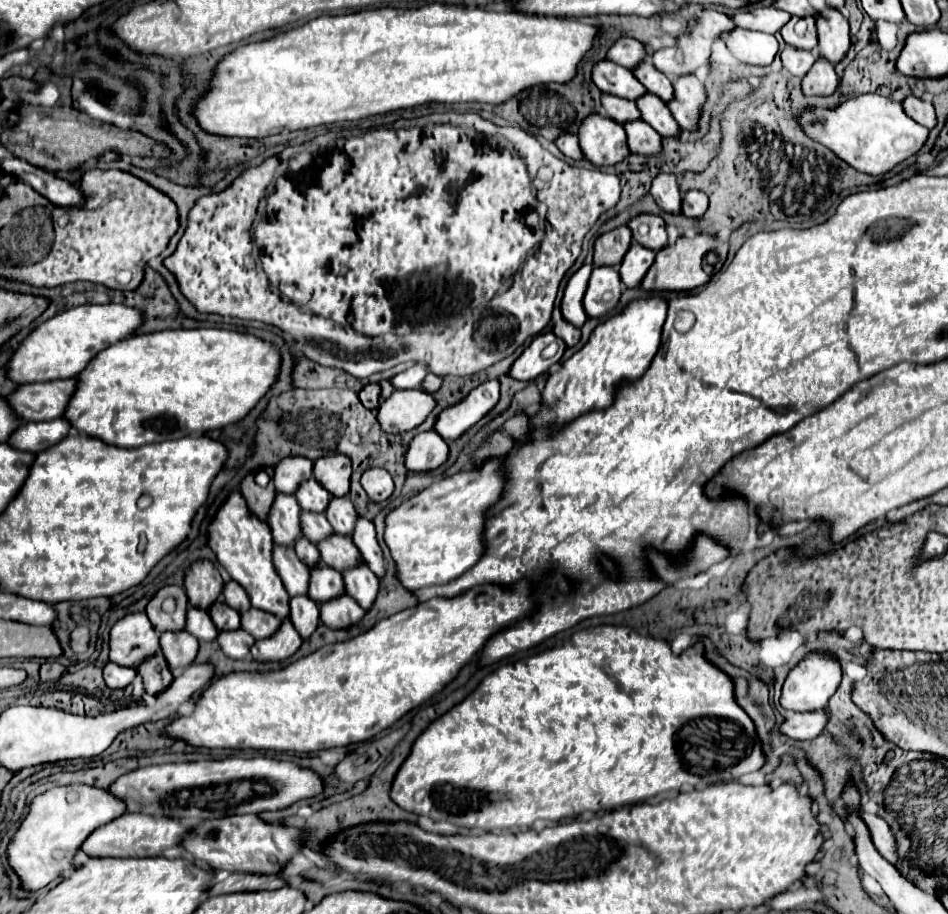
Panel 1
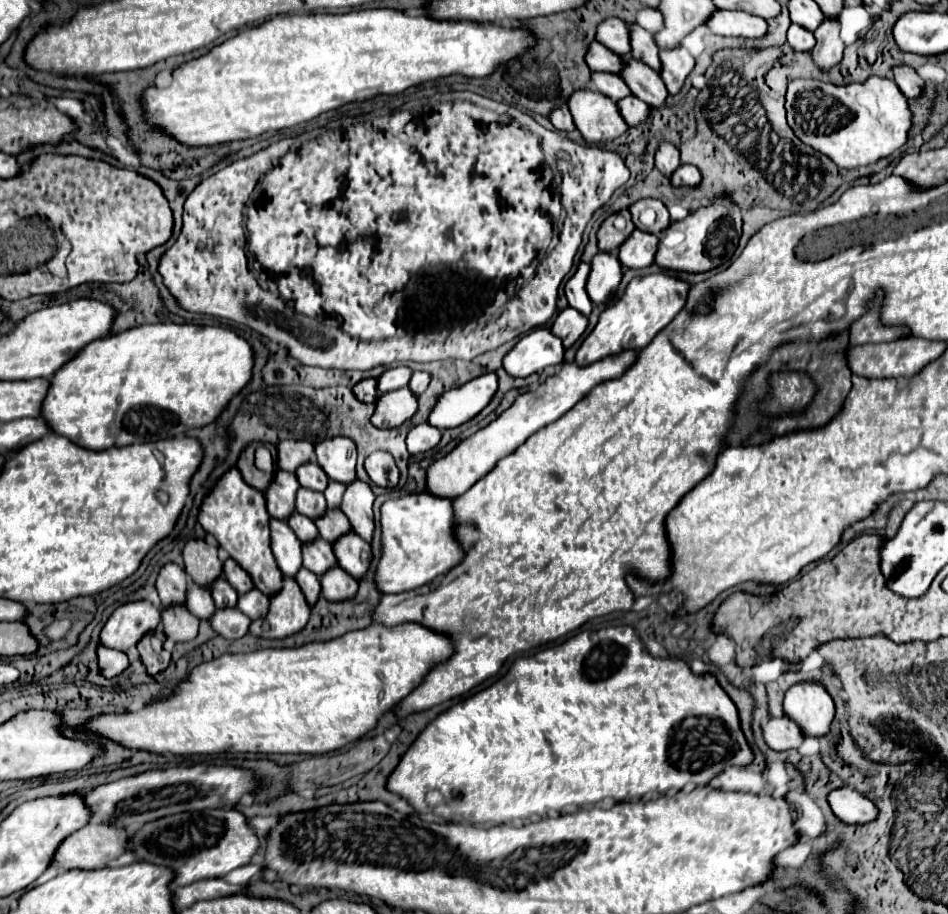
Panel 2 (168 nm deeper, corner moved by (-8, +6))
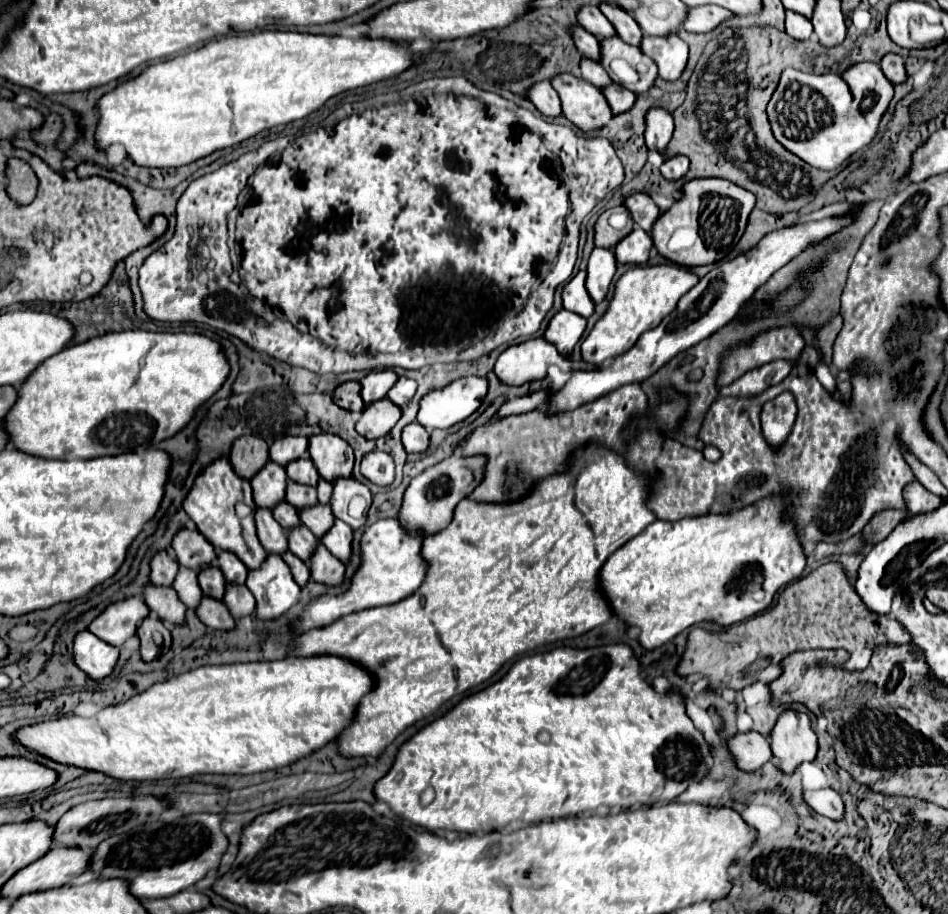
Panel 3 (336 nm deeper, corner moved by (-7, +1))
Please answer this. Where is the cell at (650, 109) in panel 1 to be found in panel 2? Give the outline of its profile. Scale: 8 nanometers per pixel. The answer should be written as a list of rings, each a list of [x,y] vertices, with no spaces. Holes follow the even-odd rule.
[[[622,55],[622,59],[626,59],[626,67],[622,67],[620,77],[630,87],[630,91],[650,107],[664,107],[668,91],[660,73],[652,67],[646,67],[646,63],[638,63],[638,59],[632,55]]]

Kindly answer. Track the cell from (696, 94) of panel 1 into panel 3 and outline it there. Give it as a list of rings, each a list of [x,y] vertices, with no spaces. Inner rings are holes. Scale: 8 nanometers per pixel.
[[[677,34],[667,38],[643,36],[641,52],[657,64],[659,76],[669,82],[681,78],[681,72],[685,70],[689,58],[689,46]]]

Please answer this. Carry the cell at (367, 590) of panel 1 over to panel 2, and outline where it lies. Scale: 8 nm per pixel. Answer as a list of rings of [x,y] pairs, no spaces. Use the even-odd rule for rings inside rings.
[[[354,531],[336,539],[332,543],[332,549],[338,559],[338,565],[344,571],[348,571],[352,577],[360,579],[368,571],[368,565],[372,559],[370,545],[360,535],[354,535]]]

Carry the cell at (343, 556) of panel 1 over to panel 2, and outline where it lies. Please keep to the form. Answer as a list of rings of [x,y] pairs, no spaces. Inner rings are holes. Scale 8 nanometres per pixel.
[[[338,507],[326,509],[326,515],[318,517],[314,523],[318,527],[320,537],[326,539],[328,543],[334,543],[340,535],[344,535],[344,533],[350,531],[350,523],[348,523],[346,515],[342,515],[342,511]]]

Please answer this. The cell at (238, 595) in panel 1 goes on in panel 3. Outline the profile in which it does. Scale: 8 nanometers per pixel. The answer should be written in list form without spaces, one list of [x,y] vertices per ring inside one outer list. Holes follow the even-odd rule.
[[[219,552],[217,556],[217,566],[223,572],[225,580],[231,584],[245,584],[247,580],[247,568],[245,564],[241,564],[241,560],[237,560],[237,556],[233,556],[231,552]]]

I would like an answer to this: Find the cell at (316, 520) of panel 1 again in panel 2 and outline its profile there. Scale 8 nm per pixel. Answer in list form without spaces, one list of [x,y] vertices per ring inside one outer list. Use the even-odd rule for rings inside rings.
[[[300,487],[298,495],[296,495],[296,511],[310,519],[316,519],[326,511],[326,499],[322,493],[306,491]]]

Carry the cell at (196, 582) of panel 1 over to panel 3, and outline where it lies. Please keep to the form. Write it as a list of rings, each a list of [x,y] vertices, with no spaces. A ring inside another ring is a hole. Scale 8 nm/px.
[[[181,530],[175,538],[173,538],[173,550],[177,554],[177,562],[185,568],[191,570],[201,570],[205,566],[213,566],[217,552],[215,548],[209,544],[209,540],[205,540],[205,536],[201,532],[191,532],[191,530]]]

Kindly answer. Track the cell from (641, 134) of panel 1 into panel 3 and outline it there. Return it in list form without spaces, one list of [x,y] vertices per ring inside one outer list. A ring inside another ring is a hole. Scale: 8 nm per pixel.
[[[611,84],[609,88],[603,88],[603,94],[615,114],[623,114],[623,112],[631,110],[637,100],[637,96],[633,92],[629,92],[627,88],[623,88],[619,84]]]

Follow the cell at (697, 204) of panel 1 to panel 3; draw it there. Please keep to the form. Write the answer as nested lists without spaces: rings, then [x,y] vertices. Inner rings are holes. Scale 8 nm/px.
[[[685,156],[669,158],[669,160],[665,160],[663,166],[661,166],[661,174],[663,174],[667,180],[671,180],[671,182],[683,178],[687,172],[689,172],[689,160],[687,160]]]

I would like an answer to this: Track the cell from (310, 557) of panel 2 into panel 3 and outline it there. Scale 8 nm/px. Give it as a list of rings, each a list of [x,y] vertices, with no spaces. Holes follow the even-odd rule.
[[[301,526],[301,528],[293,528],[293,532],[287,534],[289,536],[289,550],[301,558],[303,562],[309,562],[309,558],[313,556],[313,552],[319,546],[319,538],[315,538],[309,528]]]

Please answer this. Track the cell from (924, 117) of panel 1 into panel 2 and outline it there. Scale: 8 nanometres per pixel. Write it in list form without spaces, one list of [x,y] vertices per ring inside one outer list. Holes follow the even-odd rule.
[[[898,65],[894,69],[894,81],[908,99],[918,97],[924,87],[924,81],[918,77],[918,73],[912,67],[904,67],[904,65]]]

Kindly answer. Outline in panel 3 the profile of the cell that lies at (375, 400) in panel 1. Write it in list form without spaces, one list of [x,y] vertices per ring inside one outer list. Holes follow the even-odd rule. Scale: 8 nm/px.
[[[345,382],[335,390],[333,398],[341,408],[351,412],[363,412],[365,402],[361,398],[361,384],[359,382]]]

